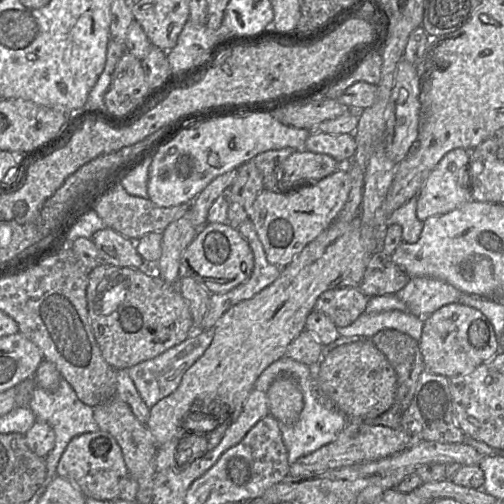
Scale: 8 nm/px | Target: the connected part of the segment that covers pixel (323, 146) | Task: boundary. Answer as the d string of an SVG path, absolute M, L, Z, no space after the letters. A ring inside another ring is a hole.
M311 133L305 142L303 149L310 152L329 155L340 162L342 160L354 158L357 143L354 133Z

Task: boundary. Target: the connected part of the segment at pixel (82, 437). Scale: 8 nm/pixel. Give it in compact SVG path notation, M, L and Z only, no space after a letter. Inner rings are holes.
M103 430L86 432L73 437L59 459L56 475L70 481L85 497L97 500L117 499L126 483L126 478L130 476L120 446L110 433Z

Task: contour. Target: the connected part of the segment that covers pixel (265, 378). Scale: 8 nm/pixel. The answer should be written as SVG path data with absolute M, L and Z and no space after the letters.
M288 355L283 356L266 367L256 379L254 387L266 392L274 380L284 375L295 379L303 395L303 409L299 414L297 422L294 425L279 423L282 440L287 449L288 462L291 464L298 458L308 455L333 441L346 427L348 419L319 394L314 379L314 368L294 360Z

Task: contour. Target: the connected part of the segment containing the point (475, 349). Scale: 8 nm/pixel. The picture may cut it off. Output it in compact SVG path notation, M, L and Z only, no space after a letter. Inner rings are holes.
M452 303L425 317L419 347L427 371L447 378L470 374L490 361L499 351L499 341L493 325L479 310Z

